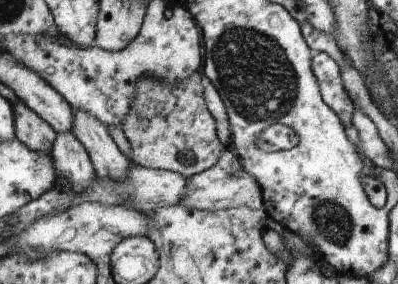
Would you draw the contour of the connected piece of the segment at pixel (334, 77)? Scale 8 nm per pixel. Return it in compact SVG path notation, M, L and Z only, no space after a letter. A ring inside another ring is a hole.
M318 52L312 61L312 71L318 80L324 103L340 115L345 129L350 128L355 106L343 86L338 64L327 53Z

